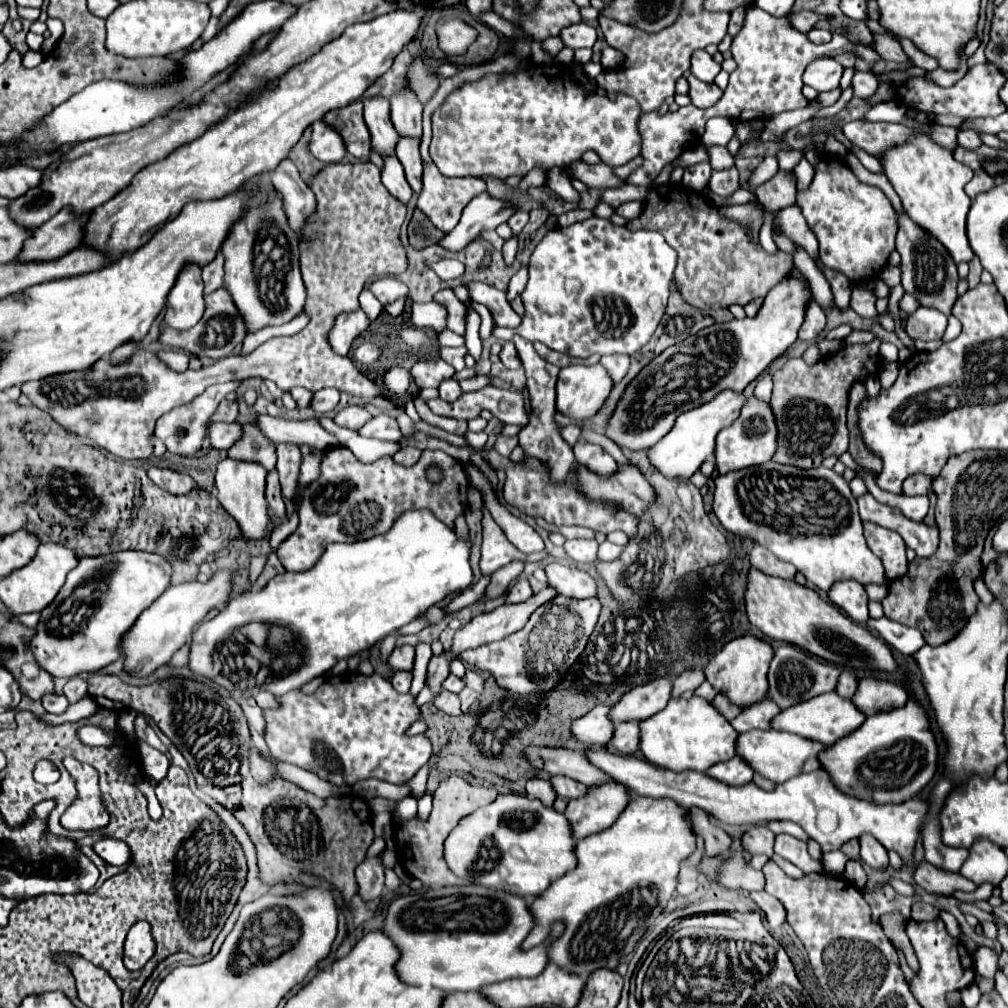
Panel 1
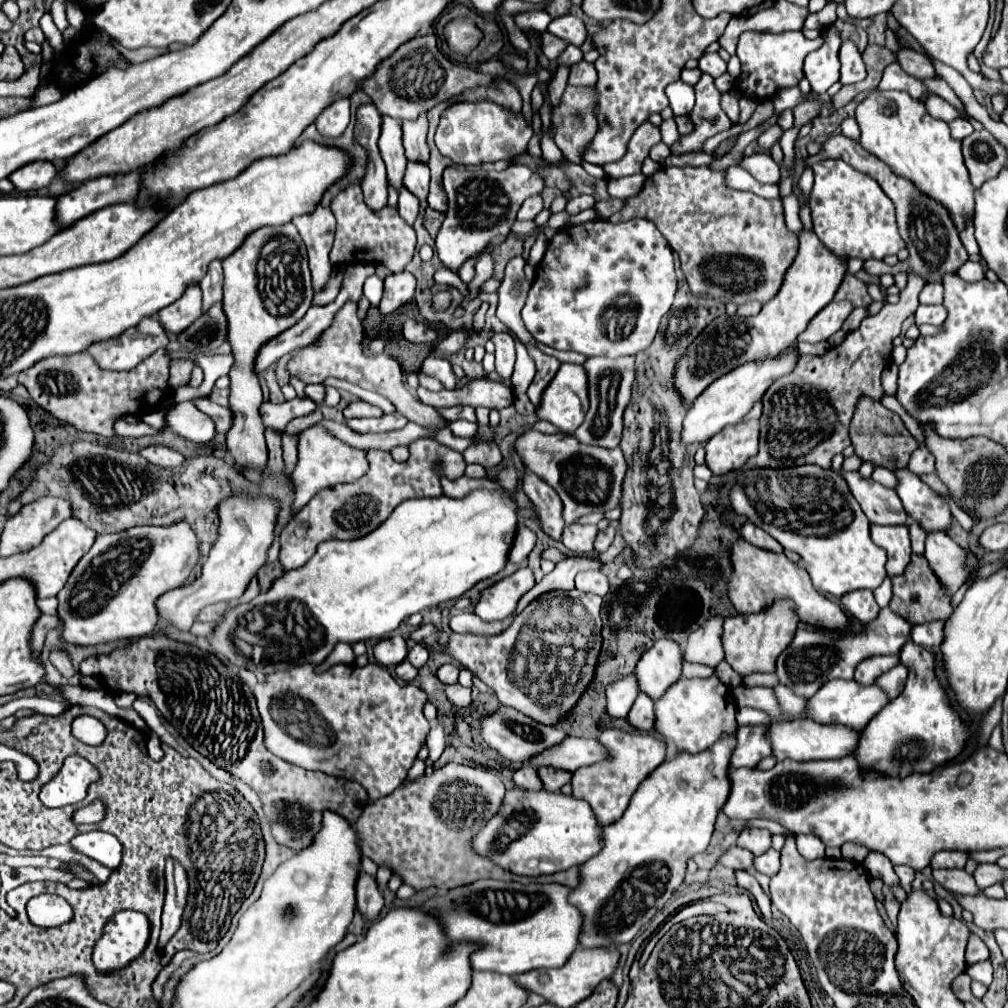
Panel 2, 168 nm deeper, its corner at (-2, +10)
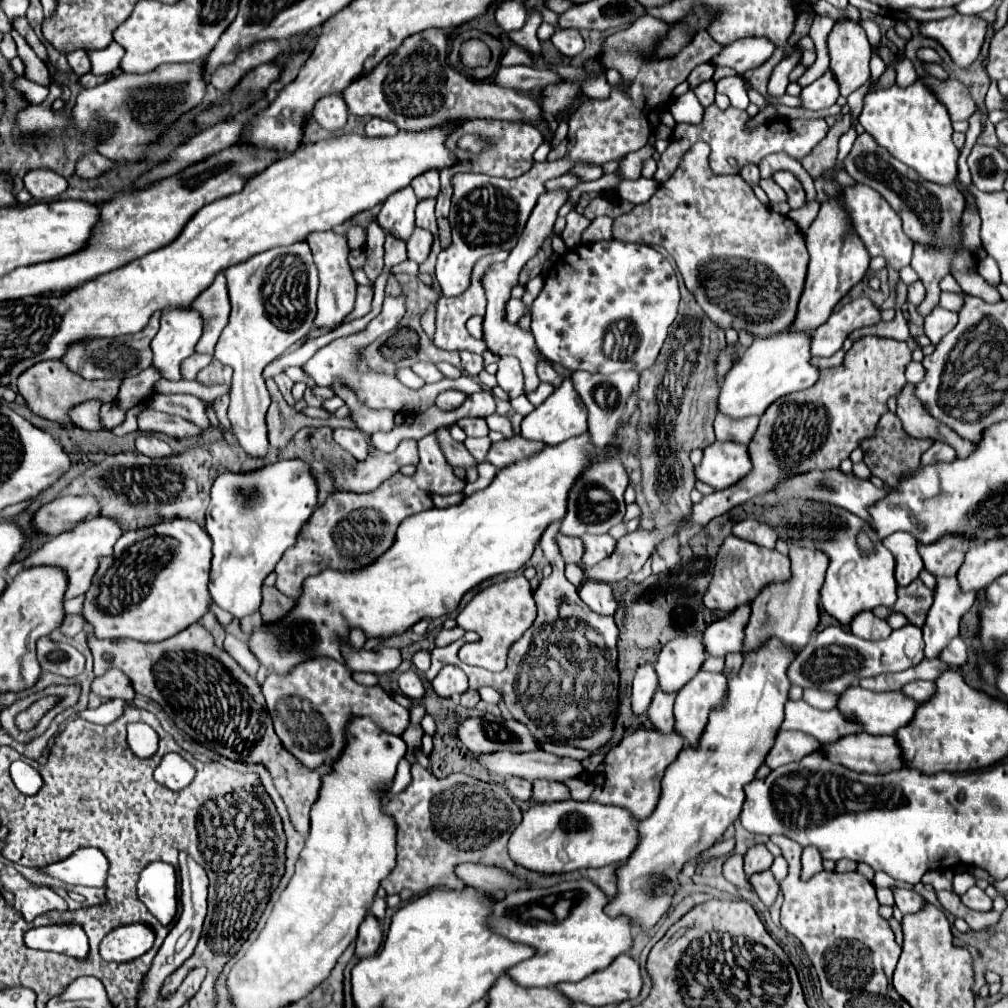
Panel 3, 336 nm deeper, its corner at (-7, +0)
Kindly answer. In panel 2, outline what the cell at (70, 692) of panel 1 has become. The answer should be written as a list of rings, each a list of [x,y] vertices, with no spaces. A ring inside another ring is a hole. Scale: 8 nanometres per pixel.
[[[55,650],[55,652],[51,652],[49,660],[51,660],[51,664],[53,664],[53,666],[55,666],[55,668],[65,676],[65,678],[73,678],[73,676],[75,676],[75,668],[71,666],[69,656],[67,656],[65,652]]]

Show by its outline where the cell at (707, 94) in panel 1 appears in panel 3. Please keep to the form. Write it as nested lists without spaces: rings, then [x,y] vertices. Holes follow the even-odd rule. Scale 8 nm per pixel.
[[[712,104],[704,110],[704,118],[700,124],[678,124],[672,132],[666,152],[658,160],[654,180],[660,184],[666,182],[666,178],[670,178],[674,174],[674,170],[678,168],[678,164],[680,164],[682,156],[688,152],[688,148],[692,144],[696,144],[698,140],[704,140],[712,148],[712,172],[714,174],[738,174],[744,166],[748,166],[748,164],[758,166],[764,156],[774,154],[774,152],[786,152],[788,156],[792,156],[800,162],[828,134],[828,124],[824,118],[800,118],[800,124],[798,124],[798,120],[774,118],[768,124],[760,124],[760,126],[748,130],[750,120],[752,120],[752,116],[746,110],[738,110],[732,106],[728,110],[720,110],[716,104]],[[728,158],[736,158],[736,162],[738,162],[736,168],[732,168],[728,164]]]

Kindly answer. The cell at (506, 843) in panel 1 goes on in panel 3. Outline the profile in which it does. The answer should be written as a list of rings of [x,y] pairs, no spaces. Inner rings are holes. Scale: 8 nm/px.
[[[594,800],[534,804],[514,830],[508,852],[516,864],[544,874],[578,868],[600,868],[630,858],[638,846],[638,820],[620,806],[604,806]]]

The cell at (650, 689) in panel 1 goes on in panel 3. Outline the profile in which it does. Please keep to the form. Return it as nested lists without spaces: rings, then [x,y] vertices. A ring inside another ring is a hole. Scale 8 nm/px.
[[[692,630],[670,640],[656,660],[660,688],[664,692],[678,692],[698,674],[704,660],[706,648],[702,646],[702,632]]]

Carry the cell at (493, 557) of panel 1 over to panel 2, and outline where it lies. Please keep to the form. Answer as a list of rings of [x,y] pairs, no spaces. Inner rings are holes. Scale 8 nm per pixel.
[[[481,443],[470,446],[465,452],[463,457],[466,464],[480,464],[486,469],[494,467],[501,463],[503,457],[495,443]]]

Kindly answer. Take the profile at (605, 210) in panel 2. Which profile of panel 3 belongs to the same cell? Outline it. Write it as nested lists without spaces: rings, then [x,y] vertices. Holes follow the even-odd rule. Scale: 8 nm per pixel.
[[[608,216],[592,220],[588,230],[582,234],[582,244],[594,244],[600,240],[612,240],[612,218]]]

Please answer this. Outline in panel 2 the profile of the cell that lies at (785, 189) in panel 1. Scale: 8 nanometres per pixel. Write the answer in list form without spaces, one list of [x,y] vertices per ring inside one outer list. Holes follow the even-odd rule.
[[[831,134],[825,142],[823,142],[823,150],[815,156],[809,156],[805,160],[807,166],[815,164],[817,160],[827,160],[827,158],[841,158],[847,164],[851,164],[855,170],[869,174],[871,178],[875,178],[879,182],[879,186],[883,188],[883,192],[893,200],[895,210],[897,210],[897,222],[899,222],[899,234],[907,244],[909,250],[909,258],[903,262],[897,262],[895,266],[889,266],[882,260],[869,259],[864,262],[863,270],[871,276],[880,277],[881,274],[899,274],[899,272],[917,272],[917,276],[925,276],[925,282],[941,282],[945,274],[953,274],[957,272],[965,262],[967,262],[967,252],[959,240],[959,234],[953,226],[953,220],[949,218],[949,214],[945,212],[945,208],[937,202],[933,202],[931,198],[919,194],[913,184],[905,178],[895,176],[887,164],[881,164],[881,160],[877,160],[873,154],[865,152],[861,148],[859,142],[845,138],[843,134]]]

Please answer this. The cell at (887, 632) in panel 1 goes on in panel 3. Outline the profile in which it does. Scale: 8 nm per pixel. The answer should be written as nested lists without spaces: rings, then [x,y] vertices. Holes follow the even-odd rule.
[[[956,636],[950,644],[948,644],[948,650],[940,654],[940,660],[946,662],[946,664],[952,664],[952,666],[964,666],[968,662],[968,648],[966,644],[962,642],[960,636]]]

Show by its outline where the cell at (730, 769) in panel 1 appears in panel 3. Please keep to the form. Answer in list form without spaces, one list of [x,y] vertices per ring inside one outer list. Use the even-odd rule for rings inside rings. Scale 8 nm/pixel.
[[[780,730],[778,736],[776,736],[776,742],[774,742],[774,748],[766,756],[766,764],[772,770],[776,770],[778,766],[784,766],[784,764],[790,764],[790,762],[796,762],[796,760],[804,758],[806,754],[818,750],[820,746],[822,744],[806,732]]]

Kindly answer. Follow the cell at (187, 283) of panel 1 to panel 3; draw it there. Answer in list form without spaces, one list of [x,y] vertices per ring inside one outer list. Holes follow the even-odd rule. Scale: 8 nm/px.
[[[166,310],[162,312],[160,318],[160,330],[152,338],[150,348],[152,348],[152,366],[158,370],[158,374],[166,380],[180,380],[180,364],[188,356],[194,354],[194,346],[198,338],[202,336],[202,318],[198,312],[192,310]]]

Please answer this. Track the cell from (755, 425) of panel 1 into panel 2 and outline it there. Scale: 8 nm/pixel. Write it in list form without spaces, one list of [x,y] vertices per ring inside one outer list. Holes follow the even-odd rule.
[[[741,420],[725,426],[705,444],[705,464],[713,474],[727,474],[741,468],[759,448],[759,420]]]

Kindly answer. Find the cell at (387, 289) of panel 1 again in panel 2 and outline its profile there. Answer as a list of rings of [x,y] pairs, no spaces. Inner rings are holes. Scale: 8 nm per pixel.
[[[399,272],[399,274],[389,274],[385,278],[385,294],[381,300],[379,310],[383,314],[391,314],[397,310],[401,304],[409,302],[415,294],[415,276],[409,272]]]

